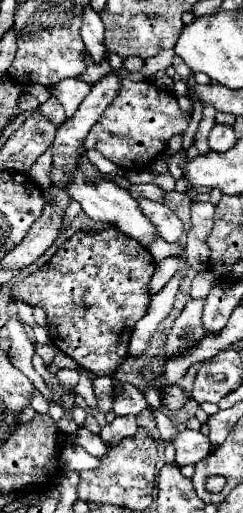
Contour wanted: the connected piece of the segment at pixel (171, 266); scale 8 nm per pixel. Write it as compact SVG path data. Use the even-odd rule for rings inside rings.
M169 257L169 259L163 259L161 263L157 263L157 269L155 269L155 275L151 277L151 283L149 283L149 289L147 289L147 295L155 295L155 291L161 291L169 279L175 275L177 271L177 259L175 257Z

